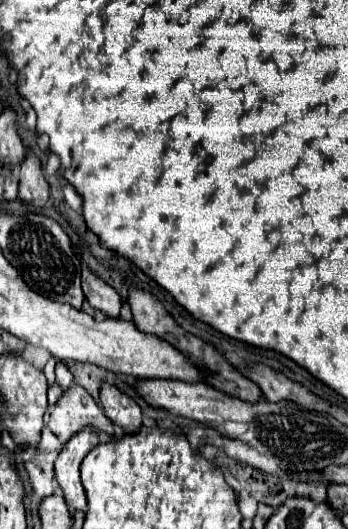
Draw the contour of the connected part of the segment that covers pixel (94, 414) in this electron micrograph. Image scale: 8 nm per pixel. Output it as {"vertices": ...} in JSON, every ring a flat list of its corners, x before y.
{"vertices":[[71,385,51,407,47,417,47,427,59,437,61,443,67,443,71,435,81,431,85,425,93,425,99,431,113,435,111,419,105,419,101,405,79,385]]}

